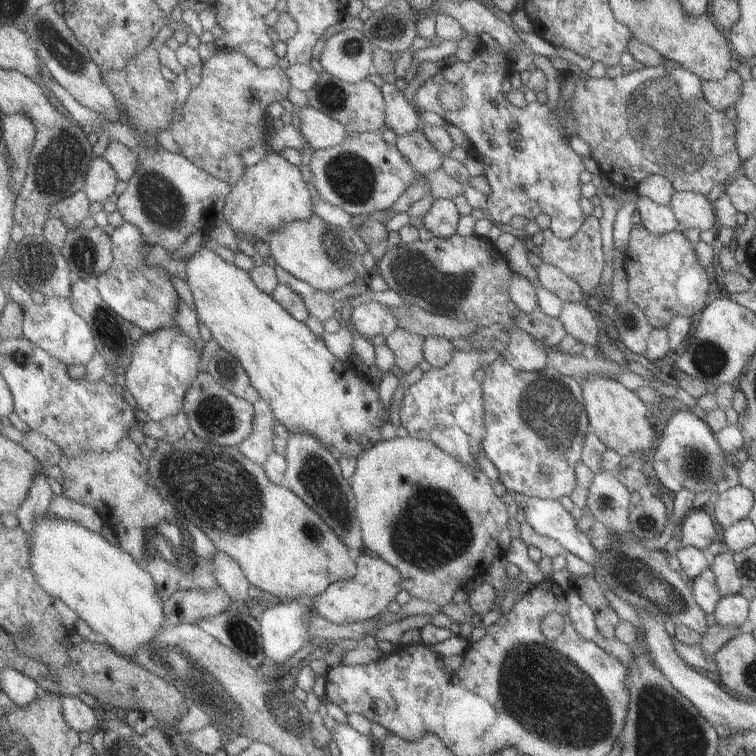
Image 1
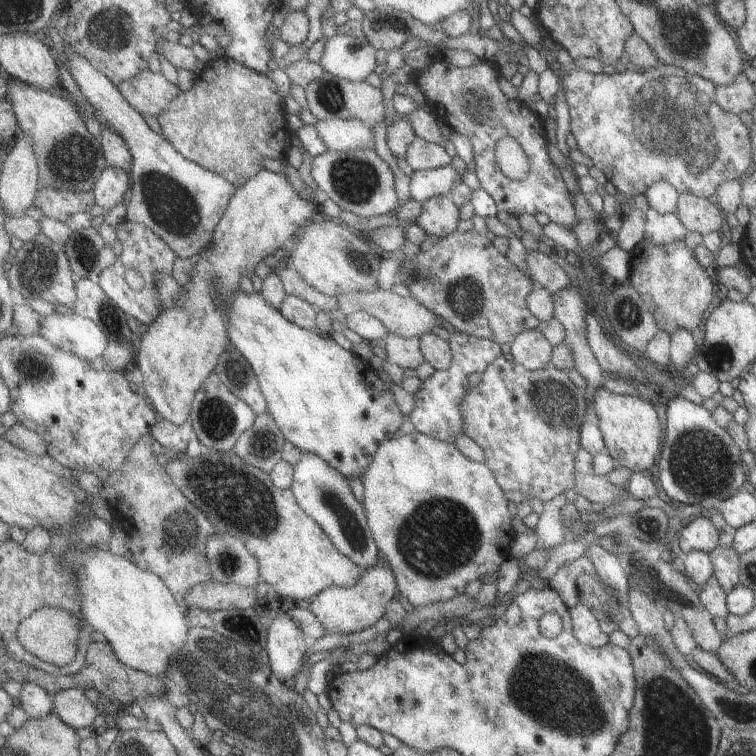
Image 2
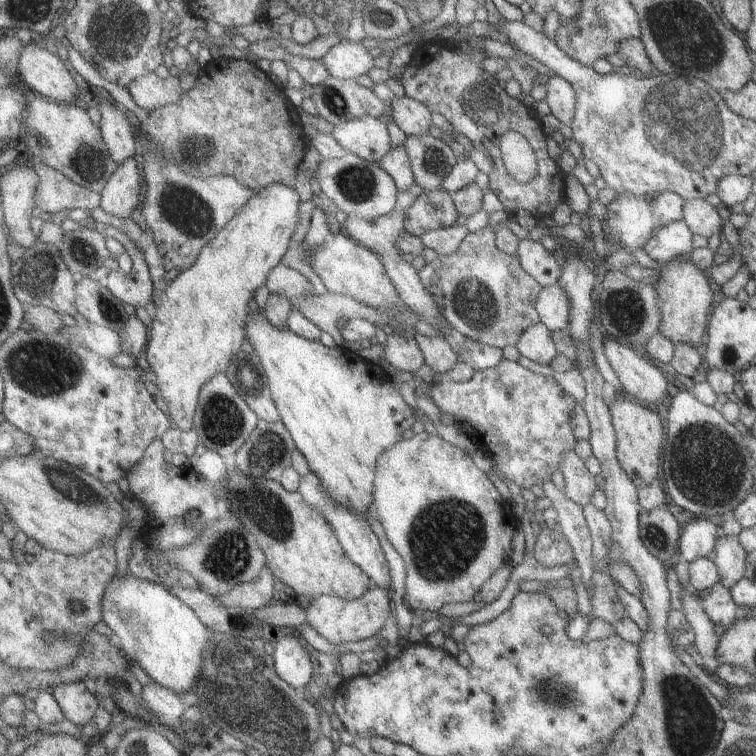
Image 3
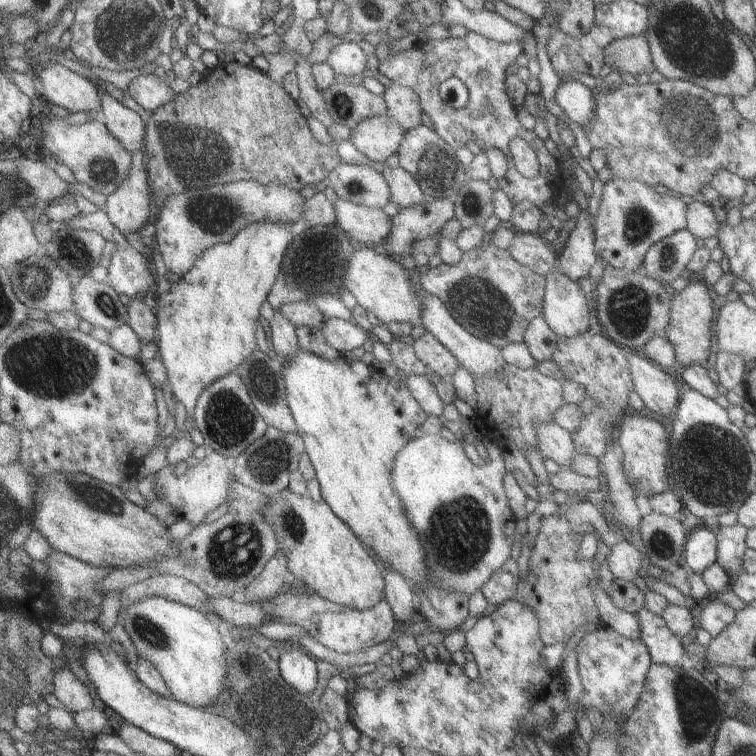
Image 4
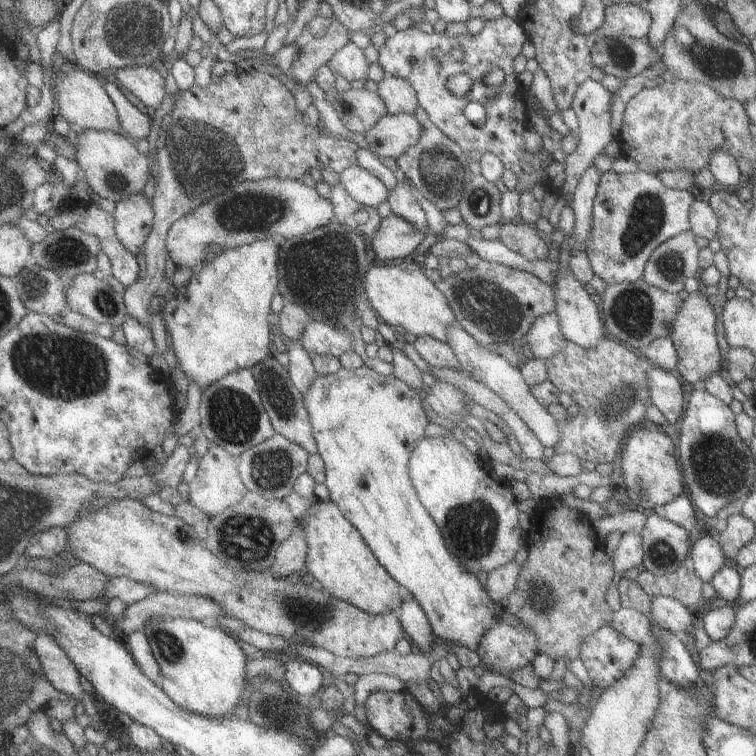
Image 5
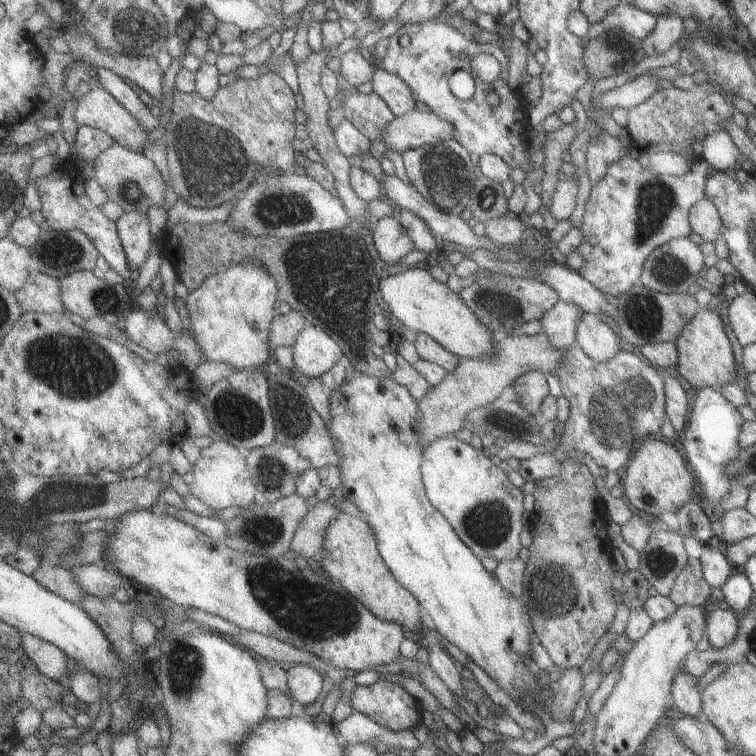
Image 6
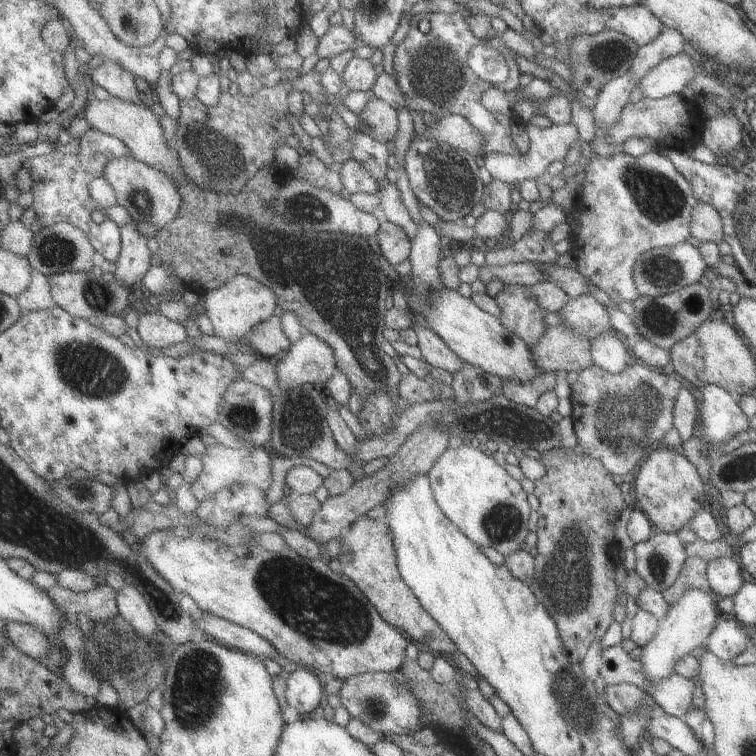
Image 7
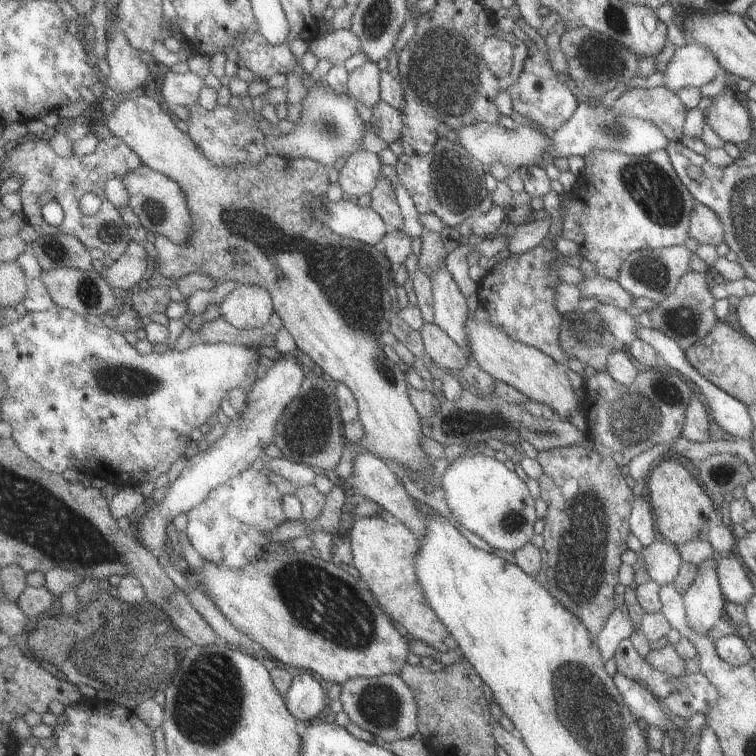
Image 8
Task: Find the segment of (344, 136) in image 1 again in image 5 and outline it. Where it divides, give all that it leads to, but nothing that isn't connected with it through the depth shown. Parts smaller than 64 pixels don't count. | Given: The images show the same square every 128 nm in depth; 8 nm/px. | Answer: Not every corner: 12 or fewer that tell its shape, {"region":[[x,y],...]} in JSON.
{"region":[[412,114],[387,115],[364,134],[380,159],[397,160],[421,136]]}

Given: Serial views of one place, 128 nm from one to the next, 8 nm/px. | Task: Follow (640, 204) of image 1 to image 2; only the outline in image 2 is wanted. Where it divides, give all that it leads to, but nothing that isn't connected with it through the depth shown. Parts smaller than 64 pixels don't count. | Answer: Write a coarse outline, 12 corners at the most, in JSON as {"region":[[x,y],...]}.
{"region":[[646,206],[644,237],[655,246],[682,240],[674,213]]}

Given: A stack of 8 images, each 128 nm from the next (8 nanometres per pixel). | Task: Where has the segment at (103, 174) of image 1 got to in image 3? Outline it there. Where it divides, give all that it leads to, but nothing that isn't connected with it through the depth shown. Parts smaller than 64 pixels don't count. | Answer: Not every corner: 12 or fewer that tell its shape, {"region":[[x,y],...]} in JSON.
{"region":[[138,157],[125,160],[105,184],[101,208],[129,218],[143,204]]}

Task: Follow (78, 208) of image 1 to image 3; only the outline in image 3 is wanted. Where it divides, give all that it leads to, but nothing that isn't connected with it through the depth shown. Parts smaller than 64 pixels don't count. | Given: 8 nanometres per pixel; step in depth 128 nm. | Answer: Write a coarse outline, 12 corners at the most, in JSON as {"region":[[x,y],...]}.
{"region":[[37,160],[35,204],[48,214],[101,207],[83,188]]}

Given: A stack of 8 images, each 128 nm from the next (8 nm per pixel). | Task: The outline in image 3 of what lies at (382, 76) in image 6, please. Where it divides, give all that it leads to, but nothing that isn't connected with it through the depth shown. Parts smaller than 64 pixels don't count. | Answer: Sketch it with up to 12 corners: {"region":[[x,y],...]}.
{"region":[[409,94],[390,101],[389,120],[408,138],[427,134],[426,106]]}

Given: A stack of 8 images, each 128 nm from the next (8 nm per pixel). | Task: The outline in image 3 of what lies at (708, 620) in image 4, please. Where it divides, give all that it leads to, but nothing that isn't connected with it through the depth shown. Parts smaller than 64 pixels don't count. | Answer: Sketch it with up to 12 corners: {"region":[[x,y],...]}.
{"region":[[717,581],[700,595],[709,622],[727,628],[737,618],[728,588]]}

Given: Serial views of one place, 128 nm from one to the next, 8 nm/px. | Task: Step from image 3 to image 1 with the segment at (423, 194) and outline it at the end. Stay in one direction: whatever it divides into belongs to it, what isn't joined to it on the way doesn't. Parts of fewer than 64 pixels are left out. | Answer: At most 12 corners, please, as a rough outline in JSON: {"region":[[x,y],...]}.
{"region":[[433,198],[421,224],[433,237],[457,232],[452,199]]}

